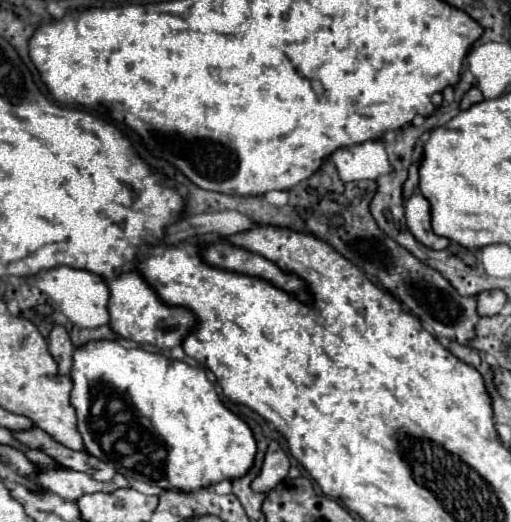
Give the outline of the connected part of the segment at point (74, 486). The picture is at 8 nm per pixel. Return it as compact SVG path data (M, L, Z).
M48 470L48 472L40 472L36 476L36 482L42 484L46 490L58 494L64 500L76 500L82 494L90 494L90 492L110 492L116 488L124 488L128 486L124 476L116 476L112 484L102 484L96 482L90 474L86 472L74 472L74 470Z

